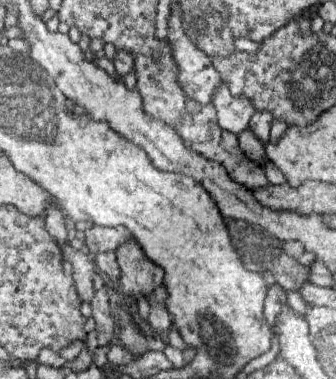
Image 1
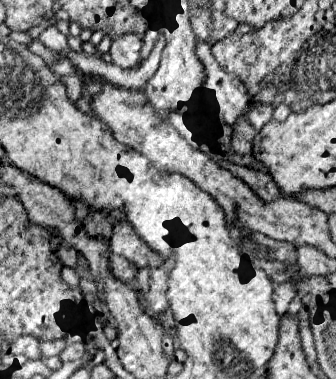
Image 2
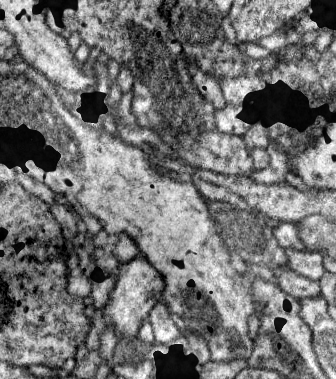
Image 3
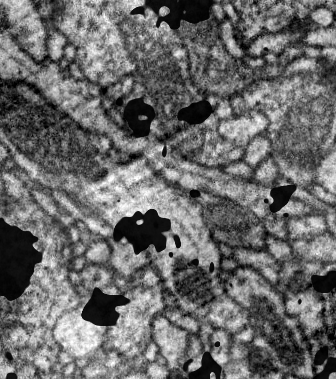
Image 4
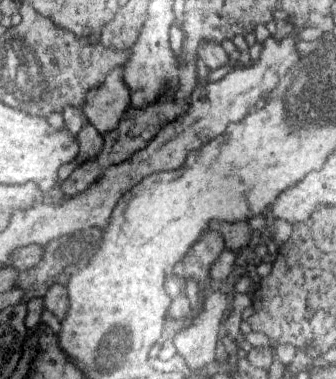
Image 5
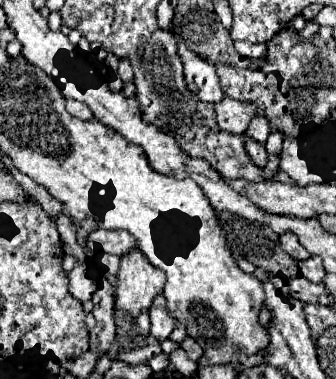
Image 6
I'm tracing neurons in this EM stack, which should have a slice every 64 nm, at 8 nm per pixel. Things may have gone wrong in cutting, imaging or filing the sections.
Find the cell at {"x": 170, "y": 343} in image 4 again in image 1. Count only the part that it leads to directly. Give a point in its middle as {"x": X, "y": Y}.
{"x": 160, "y": 322}

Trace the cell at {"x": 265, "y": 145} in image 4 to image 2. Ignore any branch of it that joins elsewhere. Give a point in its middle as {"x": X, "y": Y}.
{"x": 261, "y": 115}

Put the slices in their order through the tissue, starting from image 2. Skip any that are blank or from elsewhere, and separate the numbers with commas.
2, 5, 1, 6, 3, 4

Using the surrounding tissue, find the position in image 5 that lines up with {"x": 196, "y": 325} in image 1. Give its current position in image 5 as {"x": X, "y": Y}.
{"x": 139, "y": 325}

